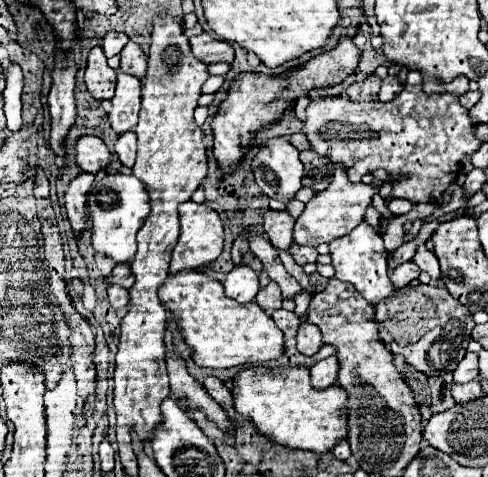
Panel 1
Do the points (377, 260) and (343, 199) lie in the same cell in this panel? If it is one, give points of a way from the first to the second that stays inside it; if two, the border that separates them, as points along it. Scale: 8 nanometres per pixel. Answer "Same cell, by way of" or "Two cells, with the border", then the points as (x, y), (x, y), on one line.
Two cells, with the border (329, 243), (331, 243), (333, 240), (341, 238), (341, 236), (346, 236), (347, 234), (350, 234), (357, 226), (362, 225), (362, 223), (366, 221)

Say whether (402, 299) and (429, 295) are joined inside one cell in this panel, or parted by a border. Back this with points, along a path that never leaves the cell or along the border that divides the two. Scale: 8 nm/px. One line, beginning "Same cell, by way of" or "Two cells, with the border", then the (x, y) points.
Same cell, by way of (424, 289)

